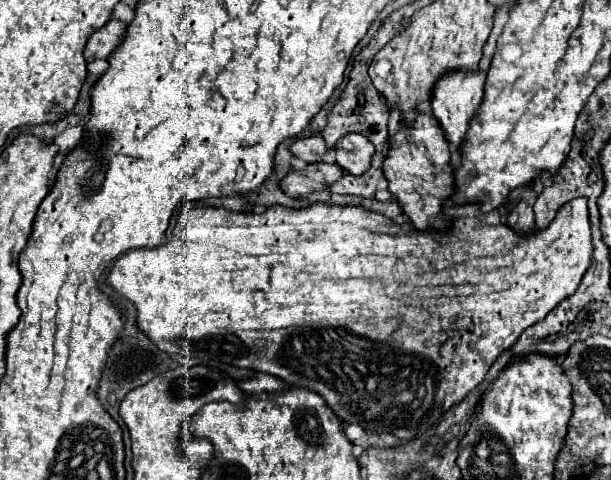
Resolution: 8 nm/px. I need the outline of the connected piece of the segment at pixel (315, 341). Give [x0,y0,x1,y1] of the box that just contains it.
[107,198,593,442]

